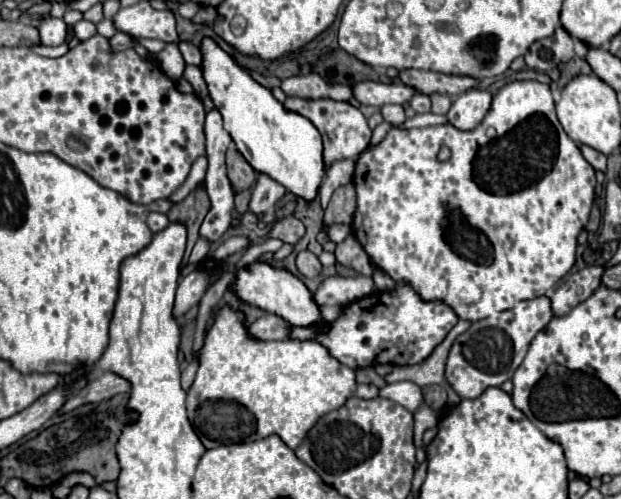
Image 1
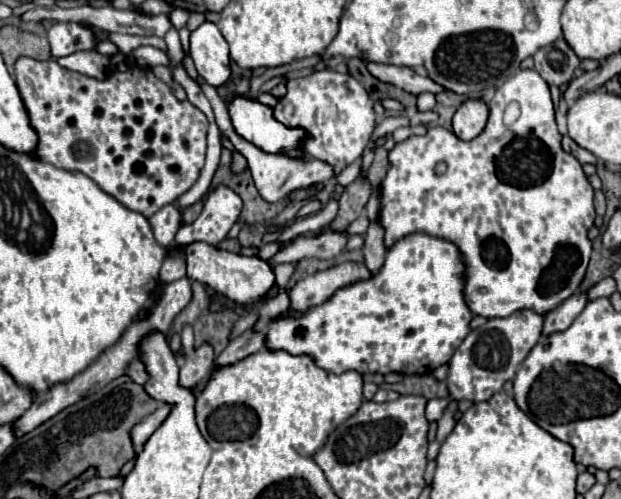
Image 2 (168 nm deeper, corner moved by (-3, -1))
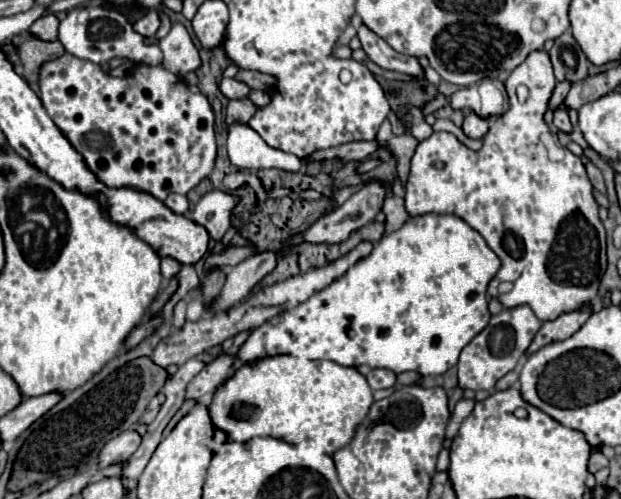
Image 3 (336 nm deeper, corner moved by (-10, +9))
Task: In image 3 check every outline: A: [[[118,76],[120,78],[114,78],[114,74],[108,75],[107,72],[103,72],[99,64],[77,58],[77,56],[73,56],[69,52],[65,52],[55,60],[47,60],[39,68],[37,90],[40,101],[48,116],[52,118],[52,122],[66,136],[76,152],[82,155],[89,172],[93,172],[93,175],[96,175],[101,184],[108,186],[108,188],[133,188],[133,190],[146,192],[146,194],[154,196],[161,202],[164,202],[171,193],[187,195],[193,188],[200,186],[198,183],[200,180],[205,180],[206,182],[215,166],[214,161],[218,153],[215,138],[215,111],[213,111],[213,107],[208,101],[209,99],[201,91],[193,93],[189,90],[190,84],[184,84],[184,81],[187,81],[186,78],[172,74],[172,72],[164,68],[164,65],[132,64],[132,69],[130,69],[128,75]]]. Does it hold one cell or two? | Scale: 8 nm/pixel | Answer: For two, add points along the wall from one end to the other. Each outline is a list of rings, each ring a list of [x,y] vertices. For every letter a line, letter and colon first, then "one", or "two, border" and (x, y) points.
A: one

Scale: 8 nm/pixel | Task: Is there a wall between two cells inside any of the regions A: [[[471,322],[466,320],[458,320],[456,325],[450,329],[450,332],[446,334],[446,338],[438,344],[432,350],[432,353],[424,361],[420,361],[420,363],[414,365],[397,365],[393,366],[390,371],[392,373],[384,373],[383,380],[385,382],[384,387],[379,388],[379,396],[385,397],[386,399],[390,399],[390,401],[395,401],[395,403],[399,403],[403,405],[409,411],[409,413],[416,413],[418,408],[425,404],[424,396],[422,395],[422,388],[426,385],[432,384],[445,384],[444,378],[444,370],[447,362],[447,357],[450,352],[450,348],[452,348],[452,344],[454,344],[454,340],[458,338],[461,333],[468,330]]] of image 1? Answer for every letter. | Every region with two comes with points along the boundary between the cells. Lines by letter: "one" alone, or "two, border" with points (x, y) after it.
A: two, border (385, 384), (407, 379), (415, 382), (421, 388)

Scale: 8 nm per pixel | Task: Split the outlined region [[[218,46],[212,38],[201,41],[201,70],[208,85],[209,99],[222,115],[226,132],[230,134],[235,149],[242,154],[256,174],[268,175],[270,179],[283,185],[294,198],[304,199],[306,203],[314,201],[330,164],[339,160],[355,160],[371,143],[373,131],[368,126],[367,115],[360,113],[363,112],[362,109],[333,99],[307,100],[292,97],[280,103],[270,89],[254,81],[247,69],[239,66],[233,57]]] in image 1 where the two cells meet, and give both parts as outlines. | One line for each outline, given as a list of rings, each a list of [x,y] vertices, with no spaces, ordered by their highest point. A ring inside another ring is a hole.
[[[212,38],[201,41],[201,70],[208,85],[209,99],[222,115],[235,149],[256,174],[268,175],[283,185],[294,198],[304,199],[306,203],[314,201],[327,170],[320,132],[310,119],[284,108],[270,89],[254,81],[247,69],[239,66],[233,57],[218,46]]]
[[[292,97],[284,101],[284,108],[310,119],[323,139],[323,157],[325,167],[329,168],[333,161],[352,159],[366,150],[371,143],[372,130],[368,126],[367,115],[362,115],[362,109],[353,107],[347,102],[333,99],[307,100]]]

